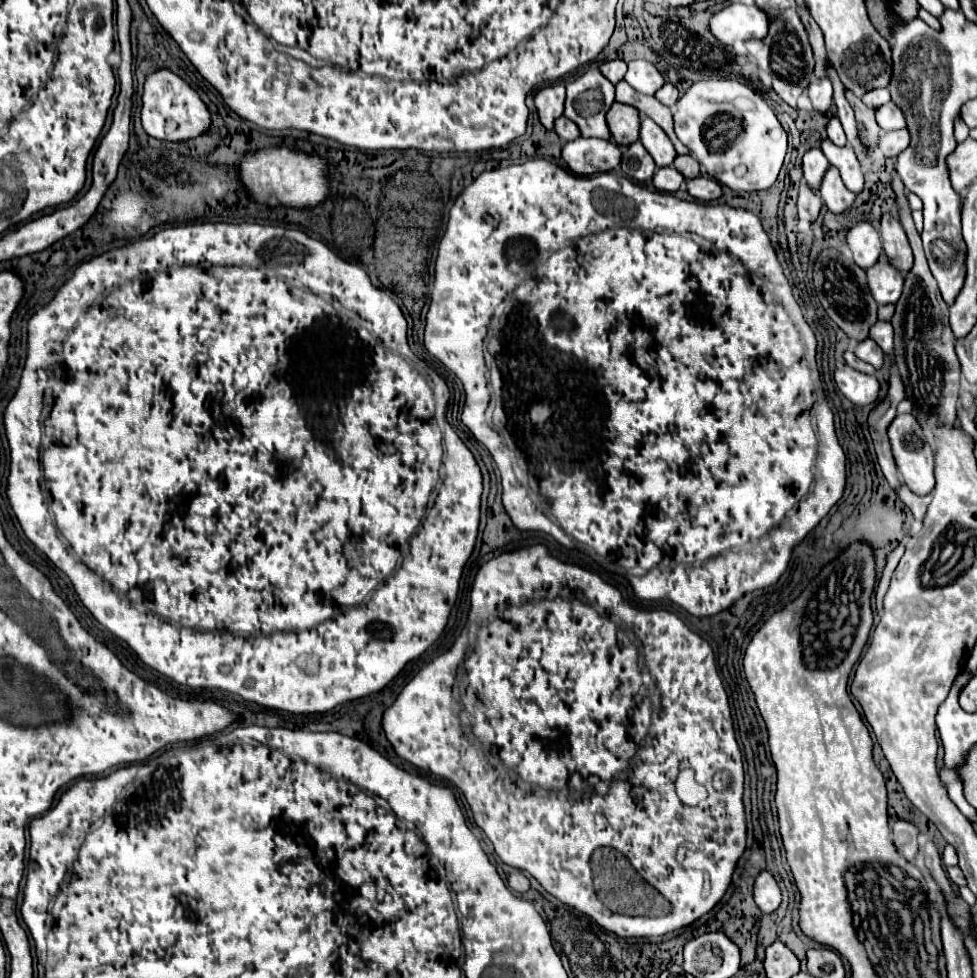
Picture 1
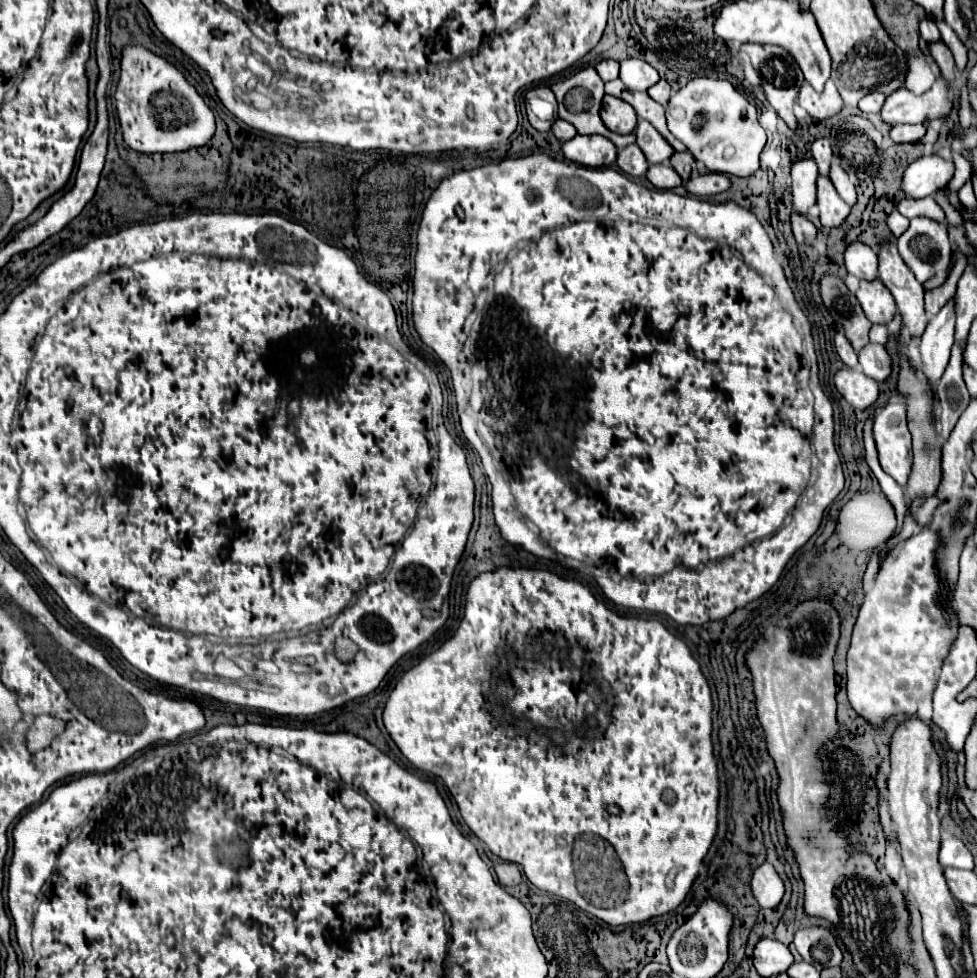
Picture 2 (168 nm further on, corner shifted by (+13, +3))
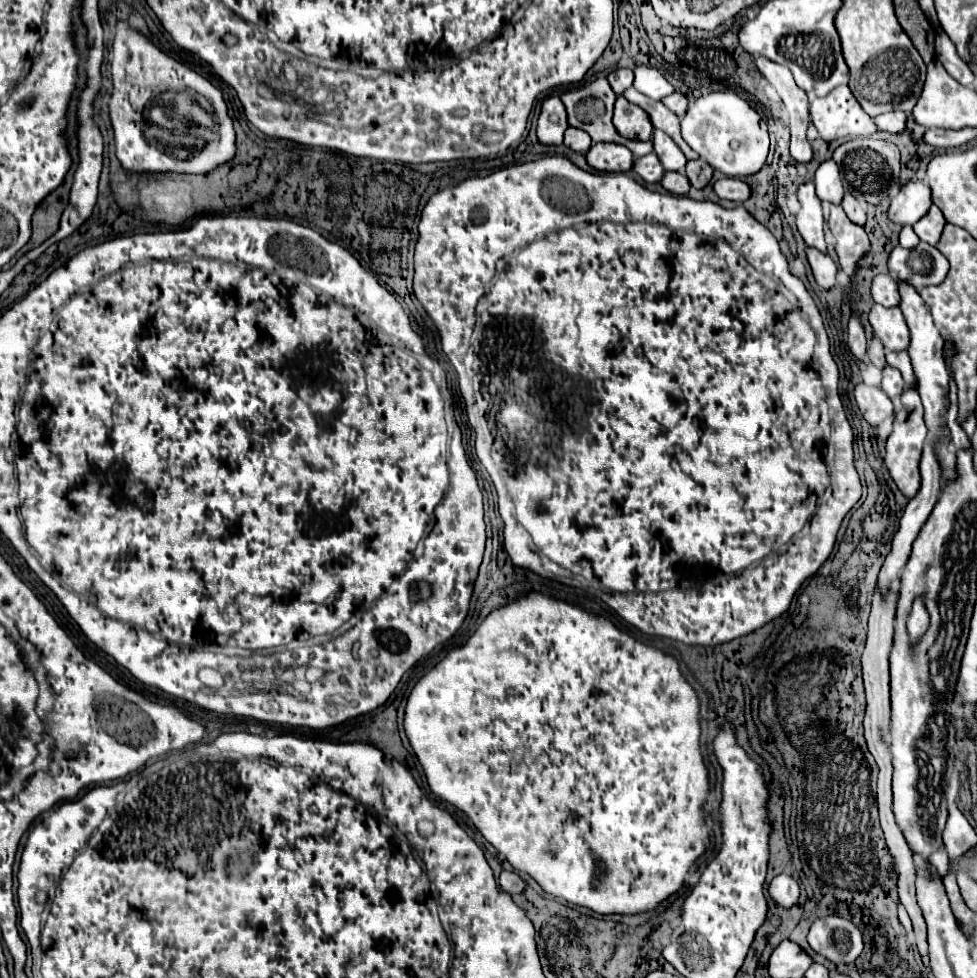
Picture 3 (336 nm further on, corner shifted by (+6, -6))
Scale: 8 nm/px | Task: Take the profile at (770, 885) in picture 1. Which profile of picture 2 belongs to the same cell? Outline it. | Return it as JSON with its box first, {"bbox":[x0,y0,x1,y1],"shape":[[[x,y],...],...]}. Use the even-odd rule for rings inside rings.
{"bbox":[752,862,784,908],"shape":[[[764,862],[752,876],[752,892],[762,908],[774,908],[784,896],[784,882],[772,864]]]}

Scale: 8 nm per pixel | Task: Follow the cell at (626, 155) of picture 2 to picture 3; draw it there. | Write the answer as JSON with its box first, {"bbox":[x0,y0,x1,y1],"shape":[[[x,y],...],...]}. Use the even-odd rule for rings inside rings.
{"bbox":[633,153,663,183],"shape":[[[649,153],[649,155],[643,155],[643,157],[635,159],[633,171],[647,183],[657,183],[663,177],[663,167],[661,167],[655,153]]]}

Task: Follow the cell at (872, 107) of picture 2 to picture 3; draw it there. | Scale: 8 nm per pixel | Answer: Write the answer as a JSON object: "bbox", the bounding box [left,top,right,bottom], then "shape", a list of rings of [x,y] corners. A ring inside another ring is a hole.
{"bbox":[873,111,907,133],"shape":[[[889,111],[889,113],[877,115],[873,121],[875,121],[875,125],[877,125],[879,129],[883,129],[883,131],[899,133],[899,131],[903,131],[903,127],[905,127],[905,119],[907,119],[907,115],[905,115],[903,111]]]}

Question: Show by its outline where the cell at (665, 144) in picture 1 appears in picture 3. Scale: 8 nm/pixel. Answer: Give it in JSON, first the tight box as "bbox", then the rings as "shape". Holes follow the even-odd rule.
{"bbox":[653,131,687,171],"shape":[[[653,131],[653,149],[665,171],[681,171],[687,163],[681,149],[669,135],[663,135],[663,131]]]}

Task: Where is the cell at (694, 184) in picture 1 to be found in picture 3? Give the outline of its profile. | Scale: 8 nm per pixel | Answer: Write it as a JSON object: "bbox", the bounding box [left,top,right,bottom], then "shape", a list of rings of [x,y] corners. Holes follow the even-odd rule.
{"bbox":[713,177,751,203],"shape":[[[729,177],[715,181],[713,191],[715,191],[717,197],[729,199],[729,201],[735,201],[735,203],[743,203],[751,195],[749,185],[745,181],[741,181],[741,179],[729,179]]]}

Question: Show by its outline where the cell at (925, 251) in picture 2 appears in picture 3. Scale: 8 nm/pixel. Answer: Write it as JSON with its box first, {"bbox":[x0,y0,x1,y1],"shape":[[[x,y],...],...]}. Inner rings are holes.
{"bbox":[889,241,949,289],"shape":[[[919,241],[913,249],[897,245],[889,255],[889,271],[899,279],[909,281],[915,289],[923,289],[927,285],[943,283],[949,261],[935,245]]]}

